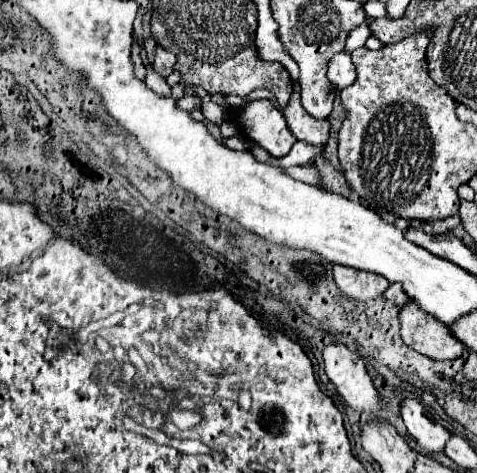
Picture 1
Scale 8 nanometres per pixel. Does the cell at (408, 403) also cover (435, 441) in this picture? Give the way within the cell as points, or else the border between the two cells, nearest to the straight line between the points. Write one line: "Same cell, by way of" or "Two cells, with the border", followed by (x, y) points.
Same cell, by way of (417, 412), (422, 432)

